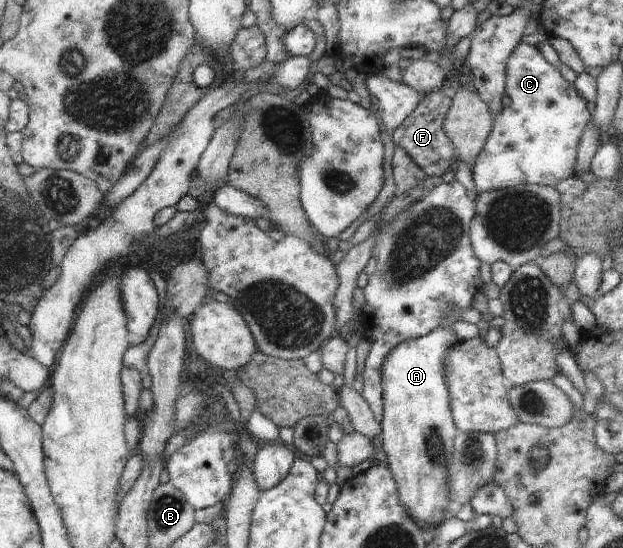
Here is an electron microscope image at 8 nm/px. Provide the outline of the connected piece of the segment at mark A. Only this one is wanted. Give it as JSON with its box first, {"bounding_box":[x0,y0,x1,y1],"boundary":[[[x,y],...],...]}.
{"bounding_box":[382,323,462,531],"boundary":[[[444,323],[436,327],[425,337],[406,339],[396,345],[384,361],[382,367],[384,416],[382,425],[383,449],[387,457],[387,466],[391,469],[398,483],[400,501],[418,523],[422,531],[436,527],[446,520],[446,511],[454,511],[452,493],[448,485],[448,467],[454,455],[455,440],[461,435],[456,427],[452,410],[452,395],[448,389],[448,379],[444,373],[444,359],[450,355],[452,347],[456,347],[462,340],[452,331],[455,323]]]}

